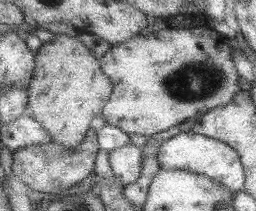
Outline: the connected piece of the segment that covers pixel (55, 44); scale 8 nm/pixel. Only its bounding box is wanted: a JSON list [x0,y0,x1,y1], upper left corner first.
[28,34,114,148]

